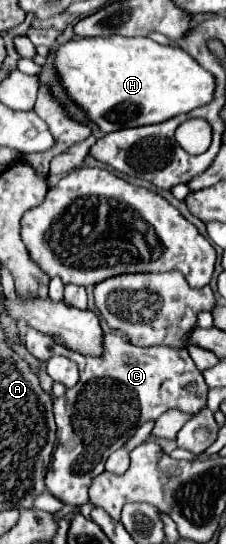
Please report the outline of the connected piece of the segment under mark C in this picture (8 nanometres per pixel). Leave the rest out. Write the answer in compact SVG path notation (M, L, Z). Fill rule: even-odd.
M24 326L24 344L42 362L52 356L66 356L80 368L76 394L64 394L64 398L54 400L58 444L46 472L48 492L68 506L88 502L90 480L104 470L108 456L120 450L144 422L156 420L166 410L180 410L192 416L206 406L208 388L188 350L166 346L138 348L118 334L108 334L106 356L90 358L70 352L70 348L56 344L50 336L30 326Z

